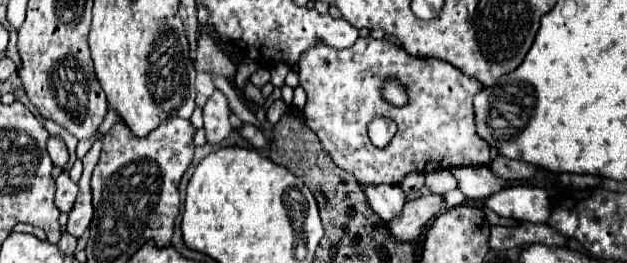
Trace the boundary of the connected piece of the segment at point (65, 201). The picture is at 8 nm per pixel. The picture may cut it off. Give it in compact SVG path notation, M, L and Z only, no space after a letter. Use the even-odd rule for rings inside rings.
M62 173L58 179L56 179L56 205L60 211L70 211L74 201L76 201L76 195L78 195L78 185L70 179L68 173Z

